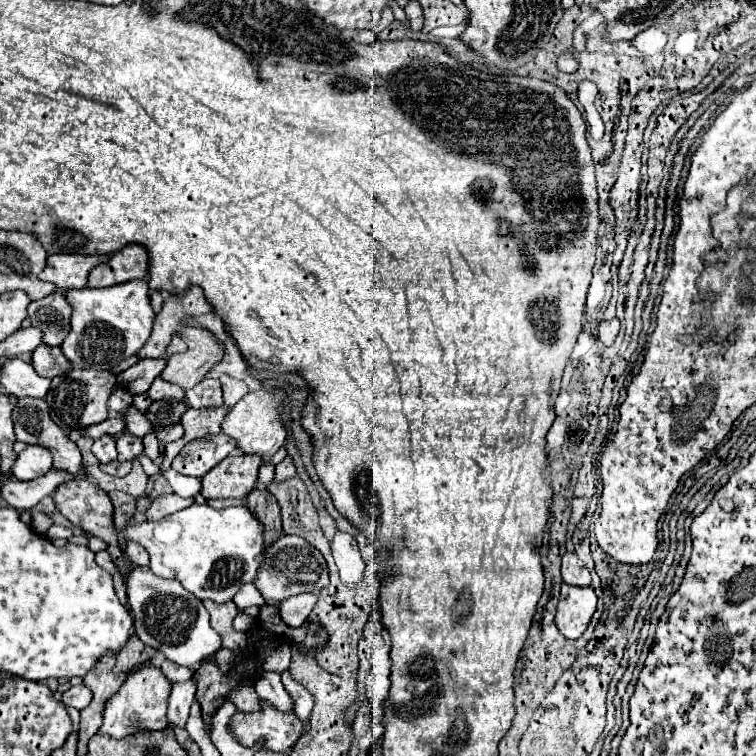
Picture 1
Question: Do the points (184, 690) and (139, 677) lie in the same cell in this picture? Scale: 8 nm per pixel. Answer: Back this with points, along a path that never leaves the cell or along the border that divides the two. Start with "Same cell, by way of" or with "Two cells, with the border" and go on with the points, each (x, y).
Two cells, with the border (170, 726), (167, 719), (167, 709), (169, 695), (171, 694), (173, 683)

